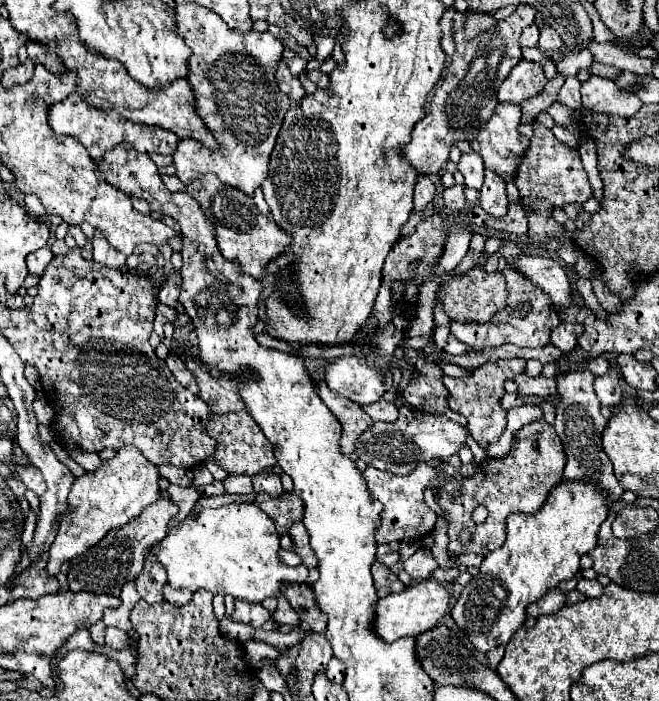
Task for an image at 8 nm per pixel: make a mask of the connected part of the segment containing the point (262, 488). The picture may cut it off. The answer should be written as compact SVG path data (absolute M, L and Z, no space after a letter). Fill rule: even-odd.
M275 473L253 475L253 487L255 487L255 493L267 493L267 495L275 495L275 497L285 493L281 487L281 479Z

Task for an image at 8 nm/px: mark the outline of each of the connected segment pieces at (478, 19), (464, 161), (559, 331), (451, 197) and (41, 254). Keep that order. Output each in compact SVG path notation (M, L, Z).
M465 11L465 23L463 23L463 31L467 39L473 39L485 31L491 31L491 27L497 27L497 19L493 15L487 13L473 13L473 11Z
M477 153L461 155L457 169L463 173L464 183L467 187L480 190L484 181L484 163Z
M561 321L551 331L551 343L555 347L559 347L563 353L569 353L571 349L575 349L581 331L583 331L583 327L579 323L565 323L565 321Z
M453 185L449 189L443 191L443 201L445 201L445 207L459 213L459 211L465 211L465 205L467 205L467 199L465 199L465 185Z
M43 247L43 249L37 249L37 251L29 253L27 255L27 269L29 269L29 273L41 275L51 259L53 259L53 253L51 253L49 247Z

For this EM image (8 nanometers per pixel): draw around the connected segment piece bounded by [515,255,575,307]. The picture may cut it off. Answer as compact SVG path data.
M521 257L517 263L517 269L533 281L537 287L541 287L555 305L573 305L573 293L571 293L571 283L569 275L563 265L559 265L555 259L545 259L545 257Z

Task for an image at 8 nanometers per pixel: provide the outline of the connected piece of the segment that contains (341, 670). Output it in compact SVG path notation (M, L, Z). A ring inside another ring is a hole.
M331 659L329 665L327 665L327 677L331 683L341 683L343 677L345 677L345 667L341 661L337 659Z

